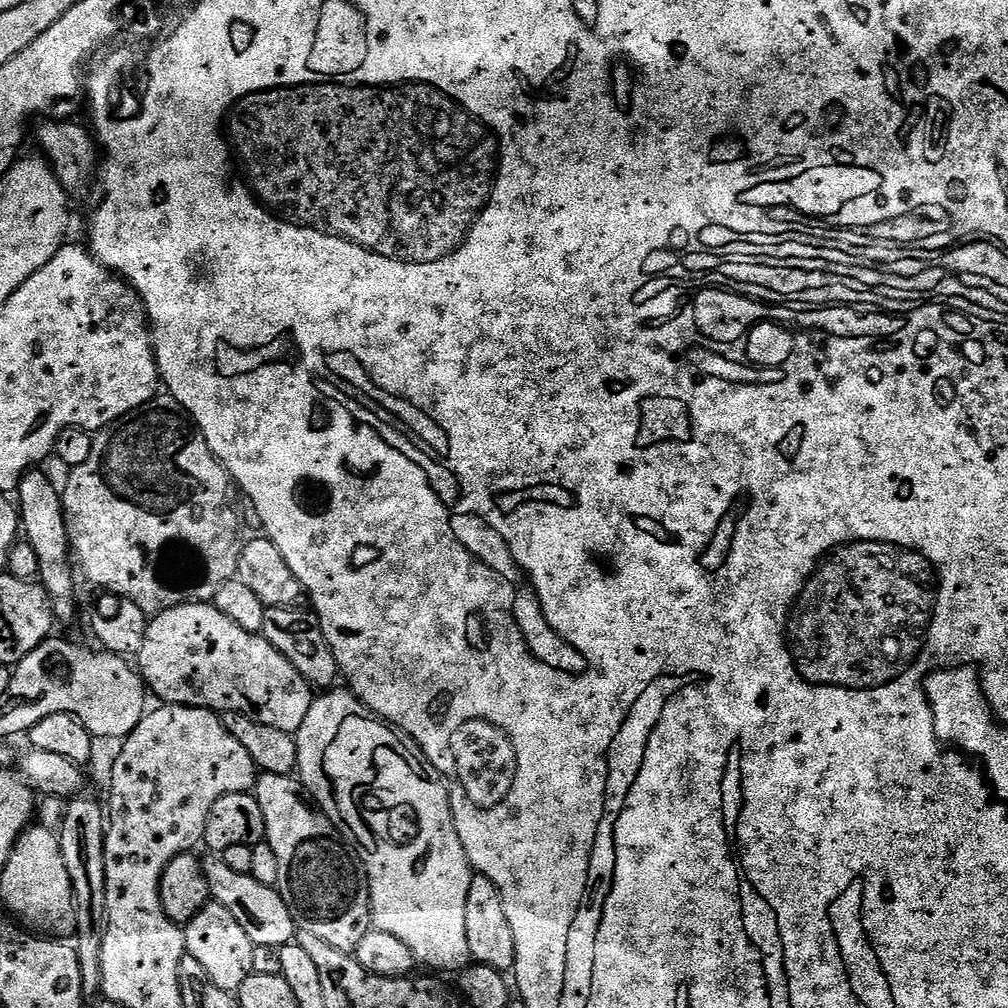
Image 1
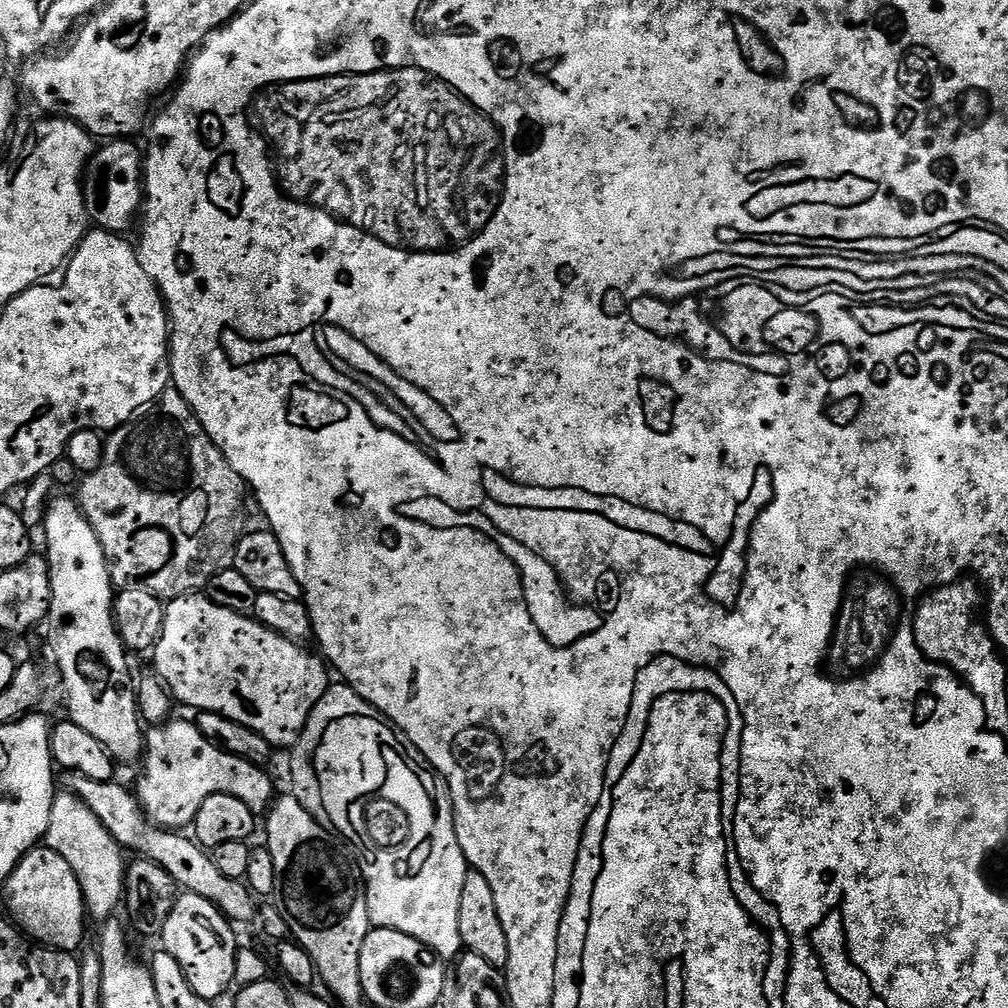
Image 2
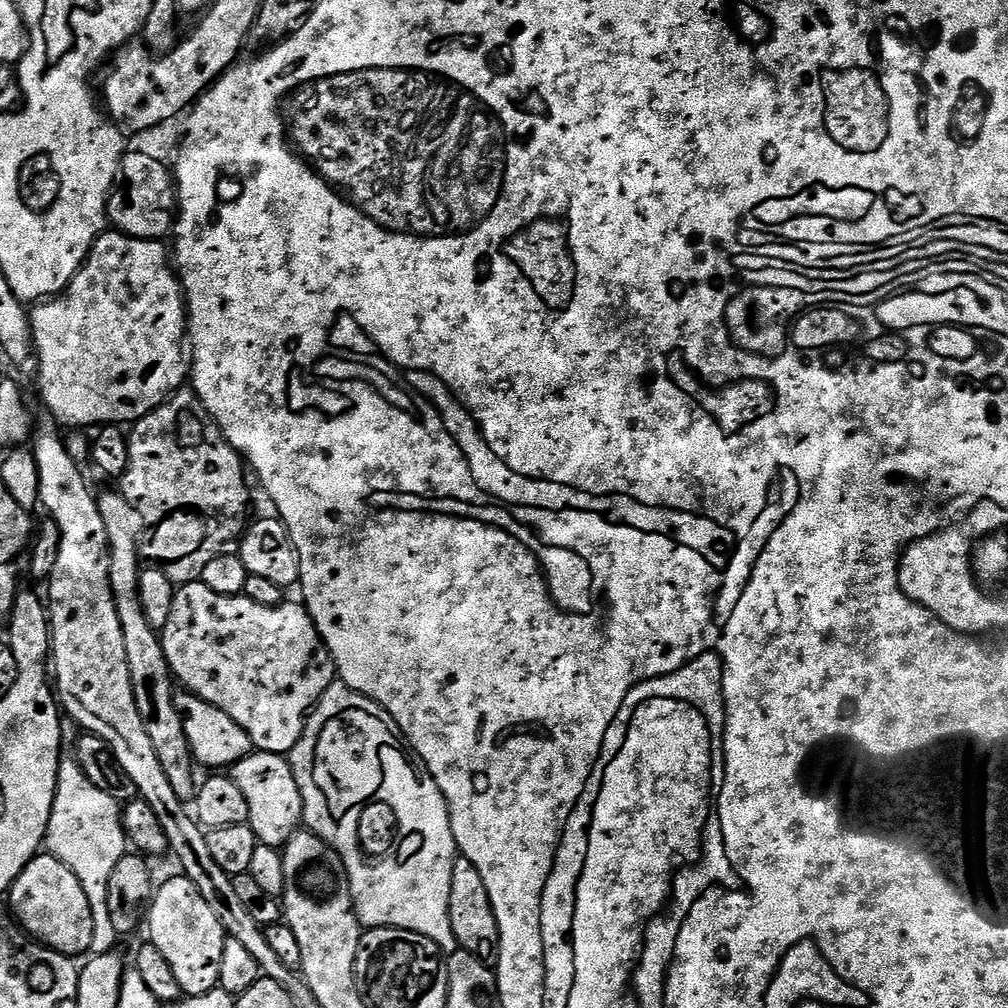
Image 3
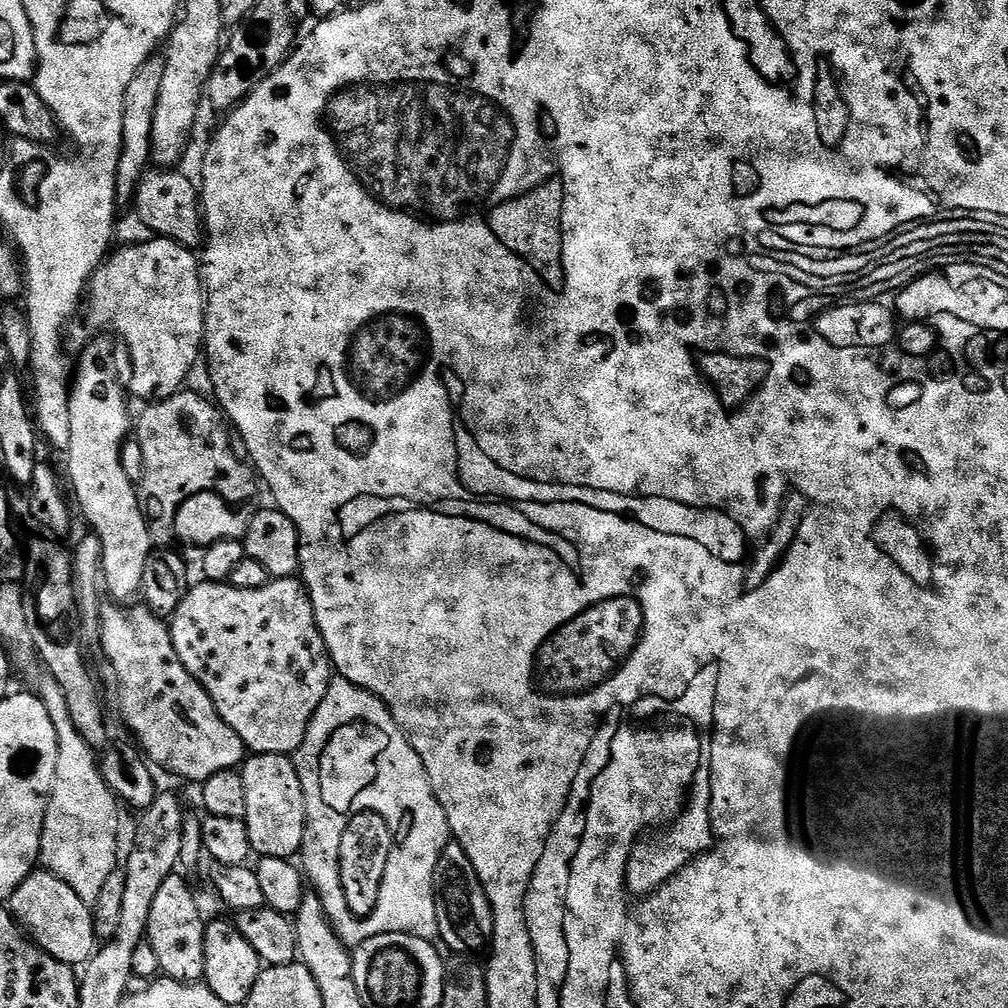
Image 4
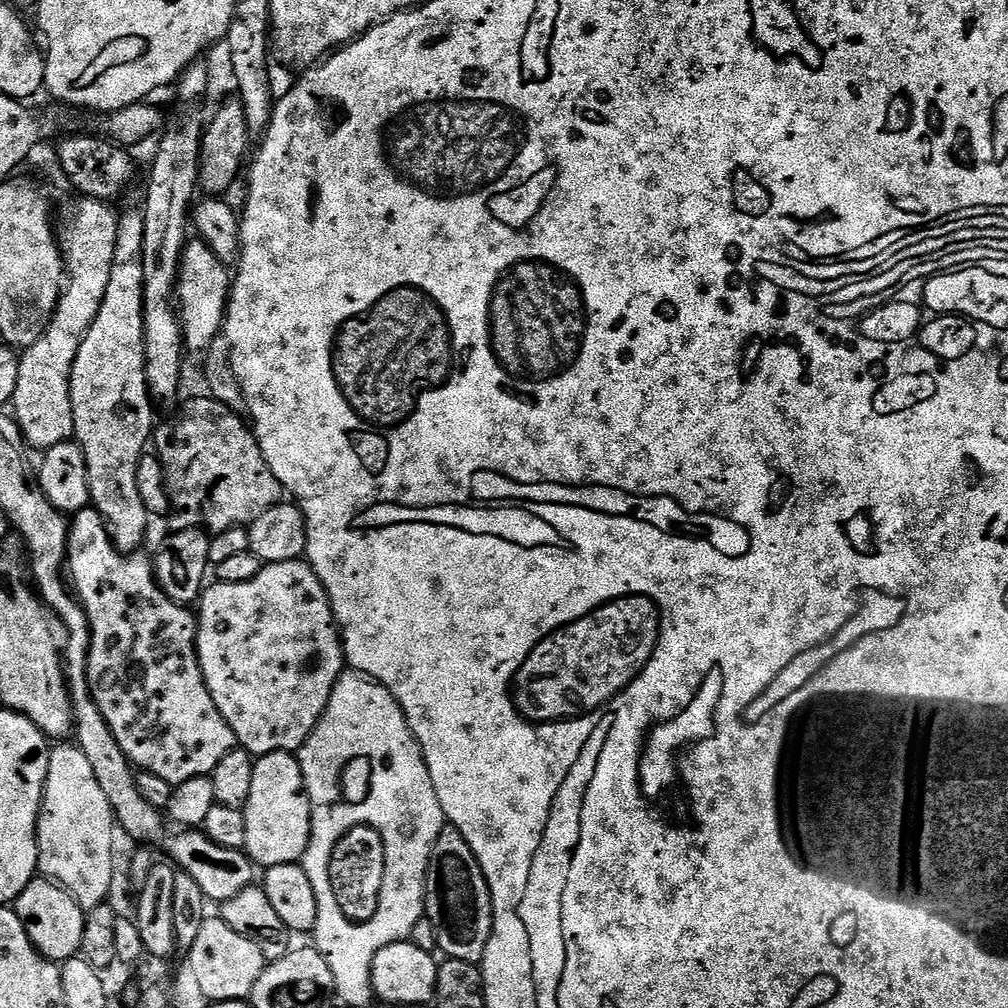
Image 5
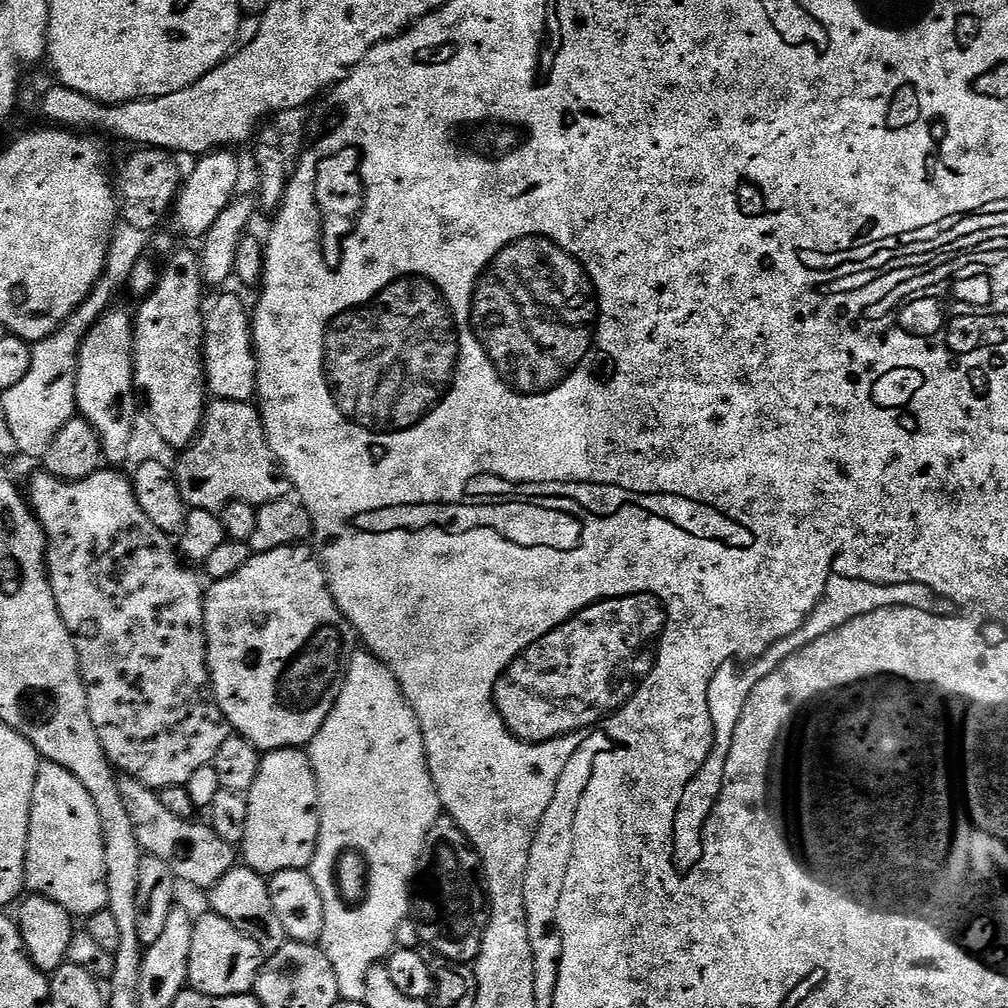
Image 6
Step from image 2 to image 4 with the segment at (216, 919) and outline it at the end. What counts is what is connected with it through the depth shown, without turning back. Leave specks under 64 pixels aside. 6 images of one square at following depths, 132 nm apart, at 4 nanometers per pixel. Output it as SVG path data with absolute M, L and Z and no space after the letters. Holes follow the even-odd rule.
M174 874L162 882L154 897L154 907L150 909L150 922L146 939L154 946L158 966L165 977L176 982L198 984L204 979L206 970L206 950L204 930L206 916L200 913L200 904L192 893L192 888L183 880L183 875Z

